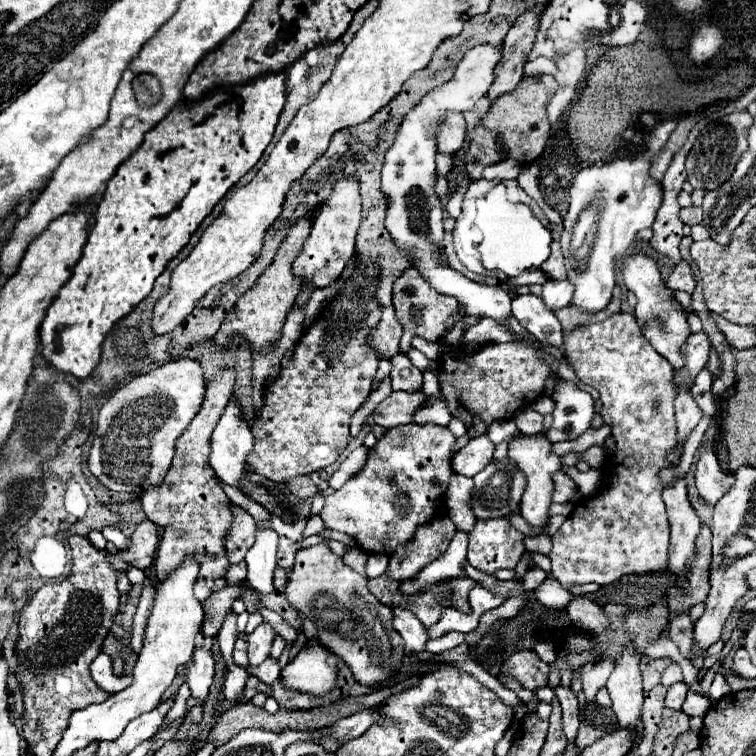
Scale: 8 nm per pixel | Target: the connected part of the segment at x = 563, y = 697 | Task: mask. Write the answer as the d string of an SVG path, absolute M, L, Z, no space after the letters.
M565 686L555 688L555 694L557 694L557 698L561 702L561 708L563 708L563 726L565 726L565 734L567 734L567 744L575 742L577 728L579 728L577 696L571 692L571 688L565 688Z

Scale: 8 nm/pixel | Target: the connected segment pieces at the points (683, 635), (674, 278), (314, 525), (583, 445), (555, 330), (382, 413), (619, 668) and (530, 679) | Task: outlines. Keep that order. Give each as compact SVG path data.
M689 610L683 612L683 616L673 616L669 622L669 636L685 658L691 658L693 626L695 626L695 622L689 618Z
M681 262L677 268L673 268L671 276L667 278L667 286L671 290L685 290L685 292L693 292L695 290L695 280L693 280L693 272L689 268L687 262Z
M311 516L311 518L307 518L307 526L305 526L305 530L303 530L303 536L319 534L323 528L325 528L325 526L323 526L321 516Z
M603 424L601 428L589 428L587 432L583 432L583 436L579 436L577 440L571 442L559 442L555 444L555 454L563 456L565 452L585 452L591 446L603 446L603 442L611 436L611 426Z
M521 294L513 298L513 316L529 330L537 340L561 348L563 332L557 316L549 312L543 300L535 294Z
M391 392L373 412L373 422L391 430L399 424L413 422L413 412L423 406L423 394L421 392Z
M625 646L623 656L615 660L615 670L607 680L607 690L613 700L613 712L621 724L621 728L633 734L633 750L643 740L643 720L641 720L641 706L643 706L643 686L641 686L641 672L639 672L639 656L635 650Z
M521 650L511 654L503 660L501 668L507 668L507 674L513 676L521 684L521 688L531 692L547 686L547 676L551 670L533 650Z

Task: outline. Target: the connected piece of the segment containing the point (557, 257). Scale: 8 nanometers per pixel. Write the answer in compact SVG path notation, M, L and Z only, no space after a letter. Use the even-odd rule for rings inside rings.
M553 242L551 244L551 254L549 258L543 262L543 268L541 268L549 278L553 280L565 280L565 264L563 264L563 252L561 252L561 244L559 242Z

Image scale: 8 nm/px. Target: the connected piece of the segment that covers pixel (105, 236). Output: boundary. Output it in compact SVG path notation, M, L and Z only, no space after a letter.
M267 74L251 84L223 86L199 102L181 102L171 114L165 116L163 122L147 132L137 152L131 154L131 158L127 158L117 174L109 180L97 206L95 224L89 230L83 254L73 266L71 278L61 286L41 322L41 356L51 368L73 374L77 380L91 376L101 360L101 344L113 326L125 318L135 304L145 300L157 276L183 250L191 234L199 228L205 216L211 214L213 206L257 164L273 138L283 104L285 74Z

